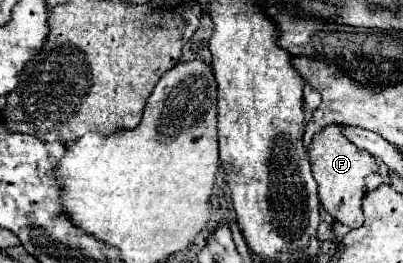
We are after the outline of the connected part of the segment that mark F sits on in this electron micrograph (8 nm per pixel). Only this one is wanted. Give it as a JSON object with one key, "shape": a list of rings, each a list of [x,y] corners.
{"shape":[[[328,125],[320,133],[314,135],[310,149],[308,149],[308,157],[310,157],[314,179],[318,181],[320,203],[326,209],[326,213],[350,229],[360,227],[364,221],[362,209],[360,209],[360,199],[364,195],[366,175],[376,171],[374,157],[370,153],[358,149],[354,143],[346,141],[346,137],[342,137],[342,129],[338,125]]]}

